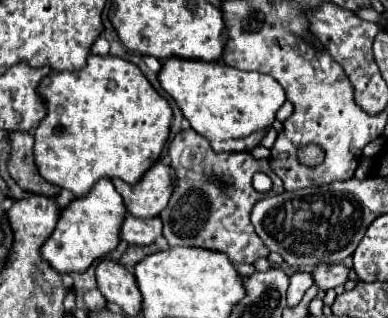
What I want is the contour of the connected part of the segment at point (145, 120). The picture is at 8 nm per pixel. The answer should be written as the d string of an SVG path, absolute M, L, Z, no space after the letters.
M89 55L81 71L51 71L39 83L37 93L47 107L47 115L41 119L35 131L35 163L39 175L63 189L69 189L75 197L87 195L101 177L119 177L125 183L137 183L143 173L159 159L169 137L169 125L173 119L169 103L151 87L137 65L121 57Z

